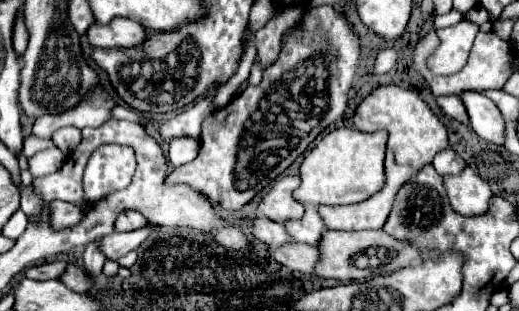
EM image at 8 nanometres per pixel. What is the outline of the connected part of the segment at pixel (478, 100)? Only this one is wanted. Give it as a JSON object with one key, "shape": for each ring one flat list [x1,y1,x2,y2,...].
{"shape":[[473,90,461,92,461,100,465,102,471,128,487,142,503,144,503,116,493,100]]}

